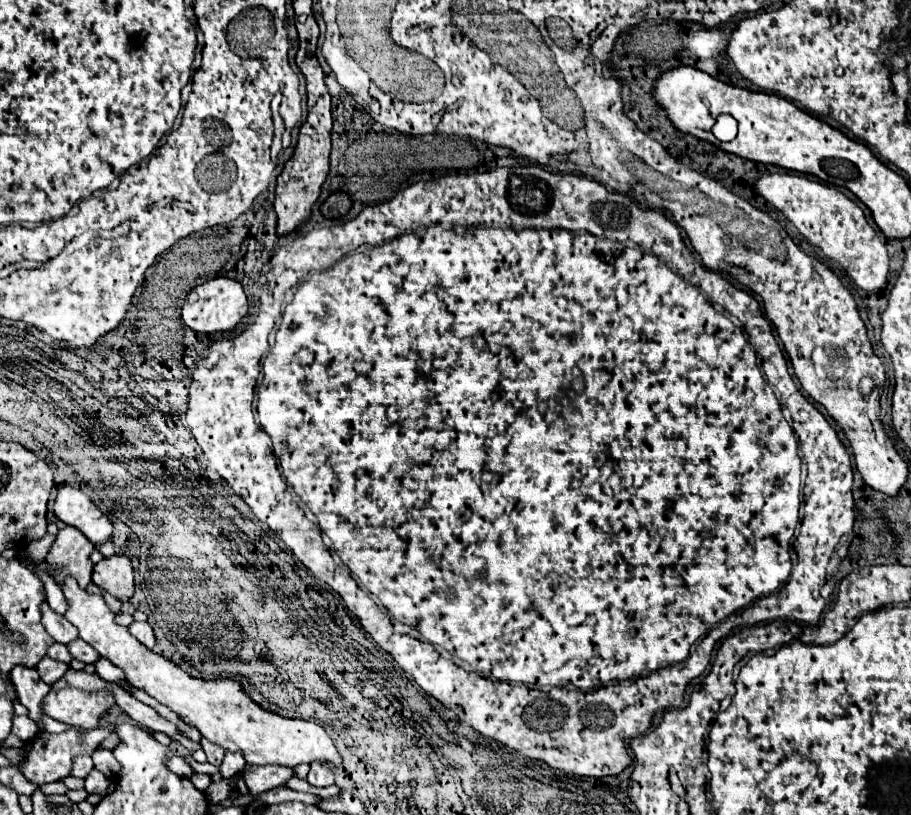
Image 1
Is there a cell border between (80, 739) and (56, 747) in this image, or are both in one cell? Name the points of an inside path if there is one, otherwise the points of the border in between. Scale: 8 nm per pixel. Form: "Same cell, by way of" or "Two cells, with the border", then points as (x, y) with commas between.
Same cell, by way of (67, 737)

